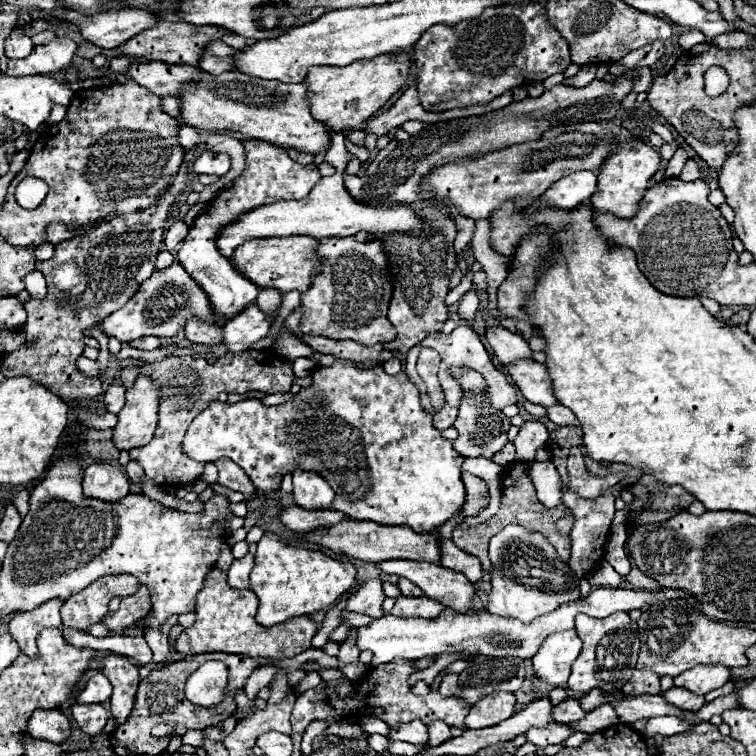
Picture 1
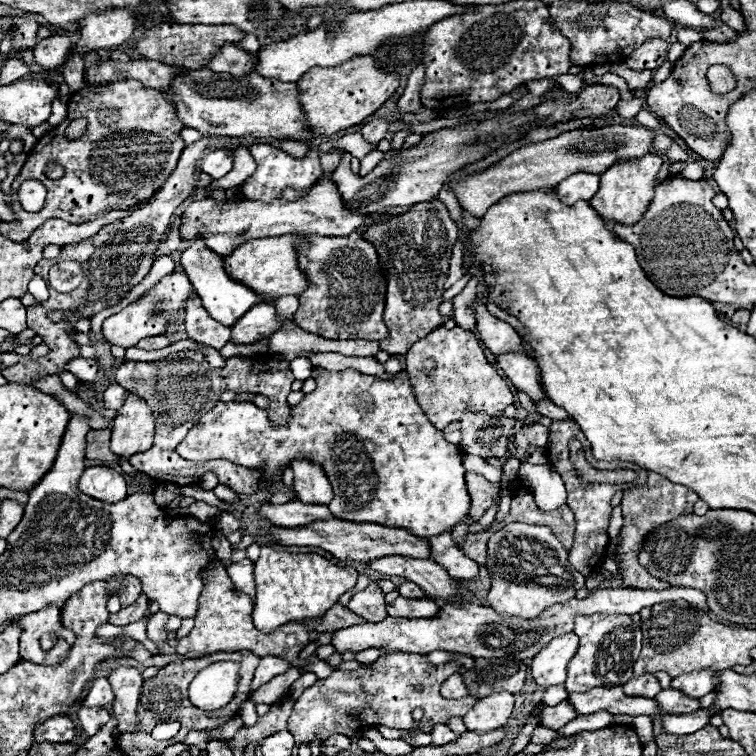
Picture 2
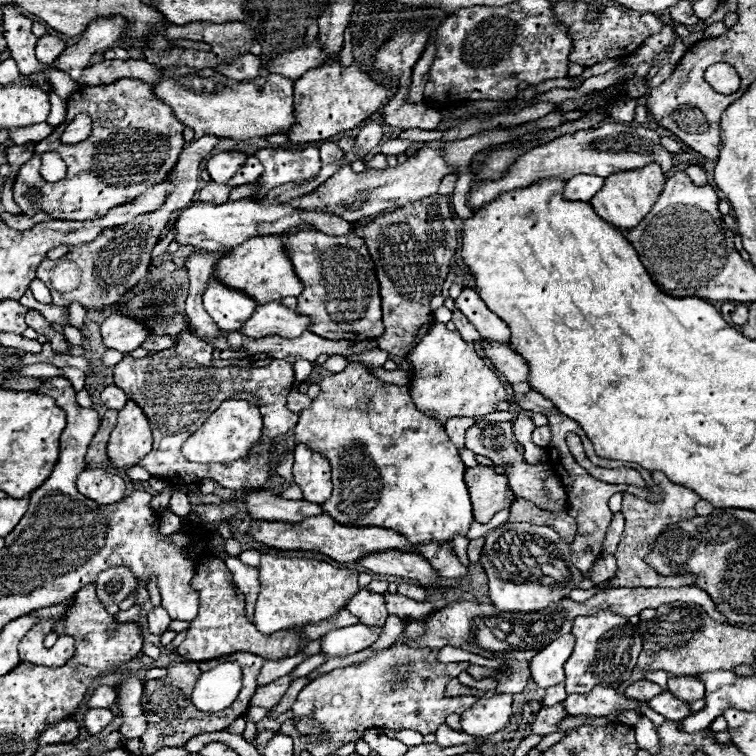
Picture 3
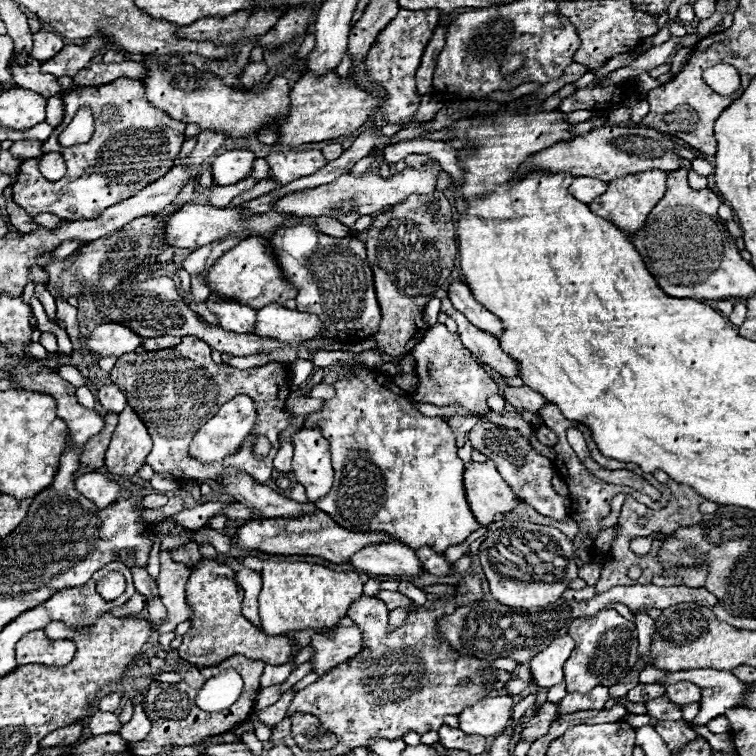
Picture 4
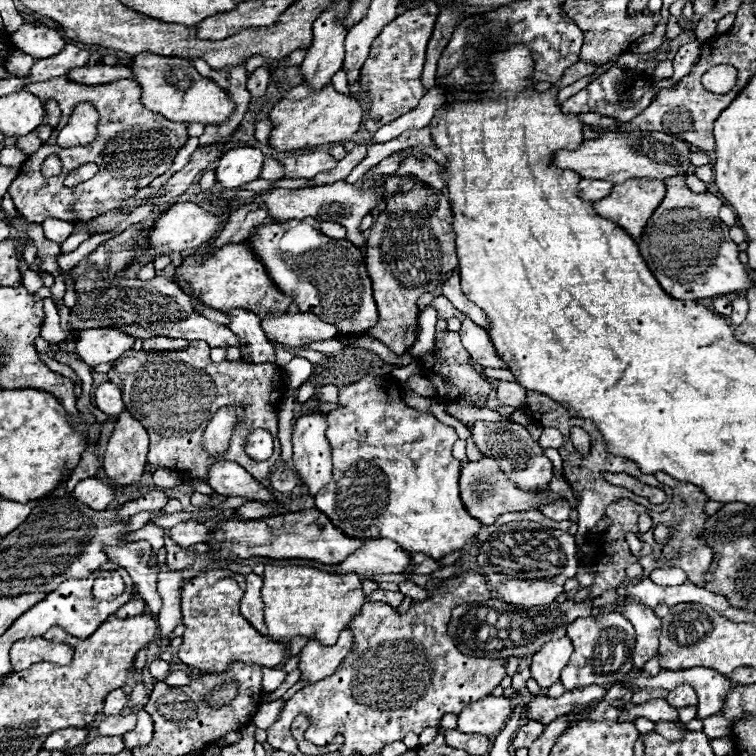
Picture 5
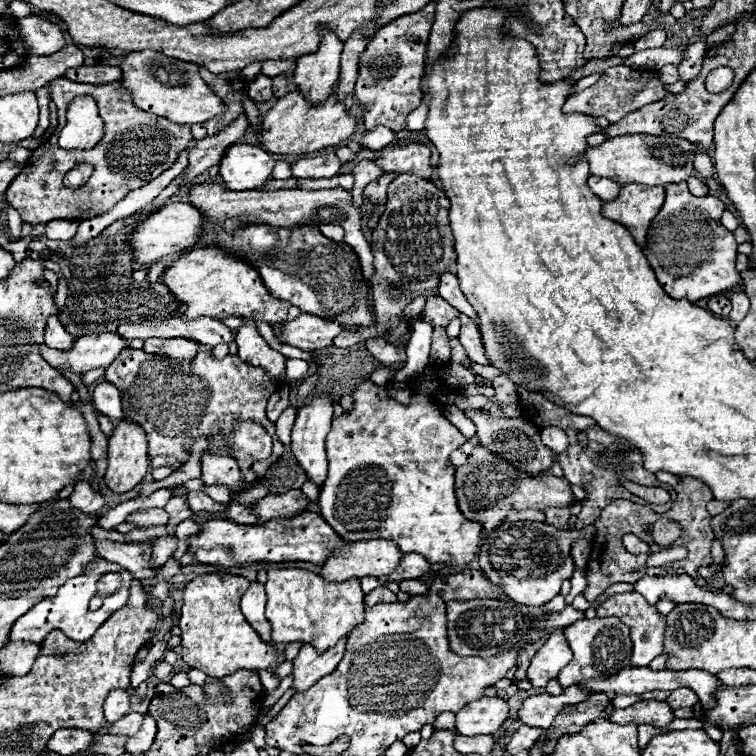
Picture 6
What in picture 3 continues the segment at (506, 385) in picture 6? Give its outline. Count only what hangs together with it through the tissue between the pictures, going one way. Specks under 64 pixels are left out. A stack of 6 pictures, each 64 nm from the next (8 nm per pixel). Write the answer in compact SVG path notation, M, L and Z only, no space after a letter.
M530 390L526 396L520 396L520 394L514 394L514 400L520 408L524 410L532 410L532 412L538 412L538 414L546 414L546 412L552 412L556 410L556 406L544 398L542 394L538 394L536 390Z

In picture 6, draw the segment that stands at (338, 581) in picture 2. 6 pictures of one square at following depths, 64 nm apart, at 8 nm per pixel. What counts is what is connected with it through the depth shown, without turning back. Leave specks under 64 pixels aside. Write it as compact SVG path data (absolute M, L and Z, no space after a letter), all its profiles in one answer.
M284 568L284 570L268 570L266 582L266 618L272 626L272 640L276 644L288 642L304 642L312 644L318 652L332 648L342 636L348 636L350 630L364 620L364 592L360 588L358 578L348 578L346 582L326 582L320 574L302 570L302 568Z

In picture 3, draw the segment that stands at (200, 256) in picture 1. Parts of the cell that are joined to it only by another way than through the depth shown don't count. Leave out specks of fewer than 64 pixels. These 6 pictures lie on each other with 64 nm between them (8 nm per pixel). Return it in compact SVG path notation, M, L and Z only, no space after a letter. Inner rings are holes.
M316 146L304 150L274 150L274 148L260 148L256 158L262 162L264 170L258 178L258 192L254 194L262 200L272 188L294 182L302 184L316 176L322 168L320 154ZM210 274L210 278L208 278L202 300L204 300L204 308L212 316L212 320L222 330L230 330L230 332L242 328L242 324L254 312L254 306L258 306L254 298L250 298L242 290L228 288L214 274Z

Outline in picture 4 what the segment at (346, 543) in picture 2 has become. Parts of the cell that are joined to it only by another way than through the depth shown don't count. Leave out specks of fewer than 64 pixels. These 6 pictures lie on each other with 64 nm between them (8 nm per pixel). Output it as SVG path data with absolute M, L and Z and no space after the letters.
M320 510L300 516L300 518L262 518L262 520L250 520L244 526L240 526L232 538L236 540L238 548L244 552L248 550L260 550L268 554L310 554L310 556L320 556L326 558L334 564L344 564L354 556L358 550L372 546L372 544L382 544L382 542L396 542L388 534L382 532L350 532L342 530L342 526L334 524L334 520L328 514L322 514Z

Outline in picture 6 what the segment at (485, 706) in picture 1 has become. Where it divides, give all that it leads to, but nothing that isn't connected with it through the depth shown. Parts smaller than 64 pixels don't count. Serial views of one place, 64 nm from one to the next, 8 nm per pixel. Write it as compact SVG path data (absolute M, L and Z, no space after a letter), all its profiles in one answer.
M480 698L456 714L456 732L464 736L496 734L508 718L508 702L502 698Z

